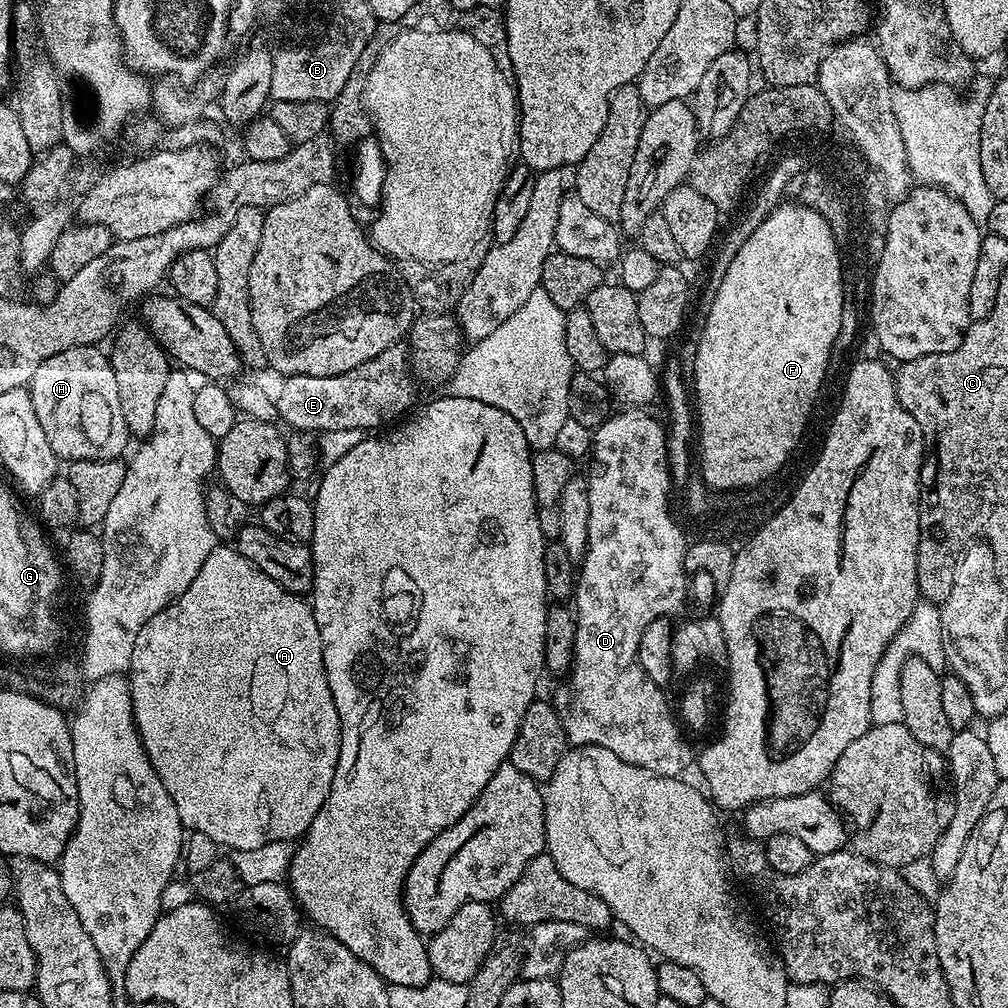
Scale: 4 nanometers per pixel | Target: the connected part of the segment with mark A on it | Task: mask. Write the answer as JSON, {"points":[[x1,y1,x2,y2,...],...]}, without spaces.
{"points":[[217,546,208,555,206,562,202,562,198,578,190,582,185,592,170,606,166,606,166,610,154,614,154,618,150,618,142,630,138,630,126,679,132,688,132,713,136,719,140,744,146,750,158,778,162,778,162,786,166,786,170,798,174,798,174,806,178,806,178,818,189,833,197,832,232,852,258,850,258,846,266,846,266,842,296,842,303,837,310,822,314,822,314,814,318,814,318,810,322,810,322,802,326,802,340,757,340,719,322,662,322,638,318,622,314,622,311,603,304,596,282,590,274,578,262,574,258,566,242,558,235,547]]}

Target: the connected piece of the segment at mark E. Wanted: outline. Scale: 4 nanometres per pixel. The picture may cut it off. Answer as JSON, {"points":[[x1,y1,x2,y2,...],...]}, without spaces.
{"points":[[403,343,392,344,382,354,370,358,370,362,362,362,362,366,354,366,354,370,346,370,333,376,285,376,279,381,280,393,275,393,276,414,289,424,289,429,298,432,323,434,336,430,351,430,354,427,365,430,380,430,383,424,391,425,395,416,403,417,412,399,416,396,417,381,412,375,410,352]]}

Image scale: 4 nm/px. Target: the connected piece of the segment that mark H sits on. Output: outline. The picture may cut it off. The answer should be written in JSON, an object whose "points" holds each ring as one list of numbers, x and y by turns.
{"points":[[96,346,62,350,62,354,46,358,46,362,34,370,34,378,27,386,34,414,38,416,38,422,42,422,42,430,46,433,46,442,50,442,50,450,54,450,61,461,118,460,125,455,124,447,130,441,126,420,122,418,122,402,118,402,118,378,114,378,111,359,105,353,103,356,100,350]]}

